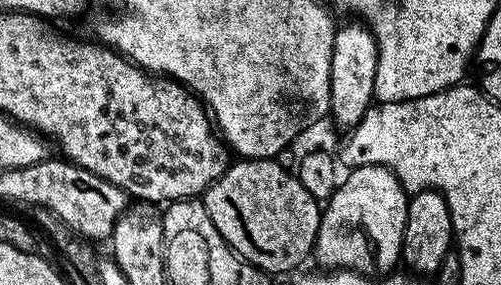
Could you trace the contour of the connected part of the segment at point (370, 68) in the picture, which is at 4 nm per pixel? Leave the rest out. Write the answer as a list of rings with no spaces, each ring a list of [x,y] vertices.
[[[351,19],[348,25],[340,24],[333,39],[333,59],[329,63],[330,120],[350,127],[361,123],[365,111],[375,101],[375,80],[379,48],[370,28],[362,20]]]

